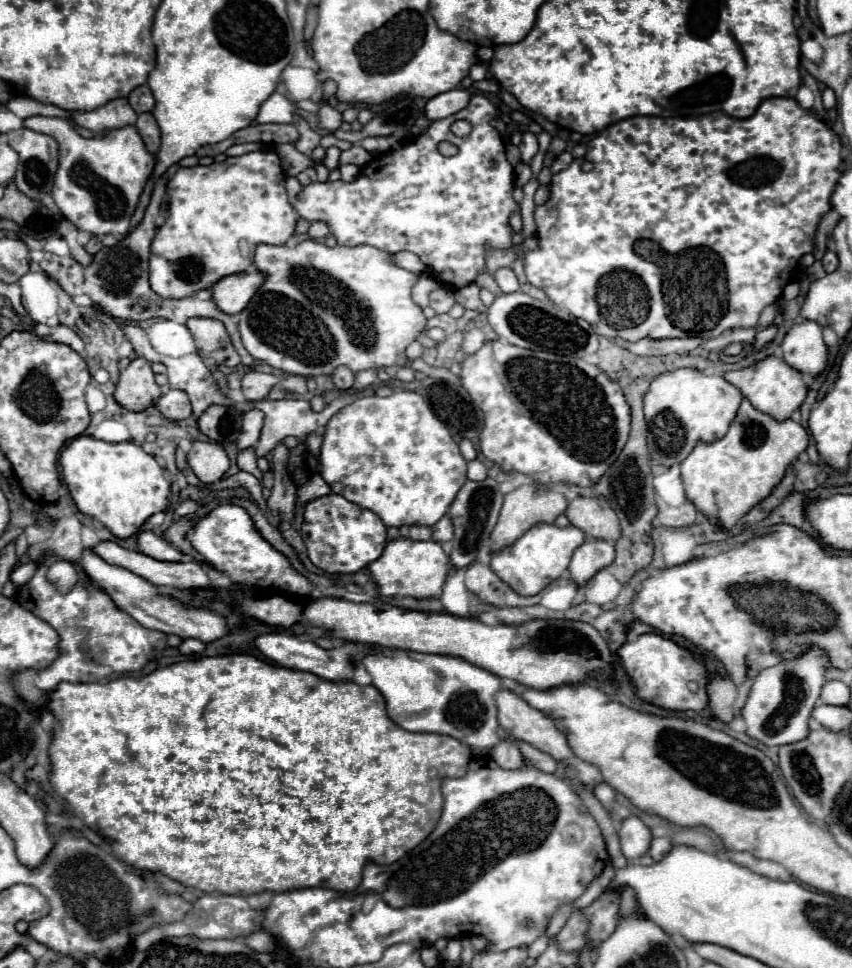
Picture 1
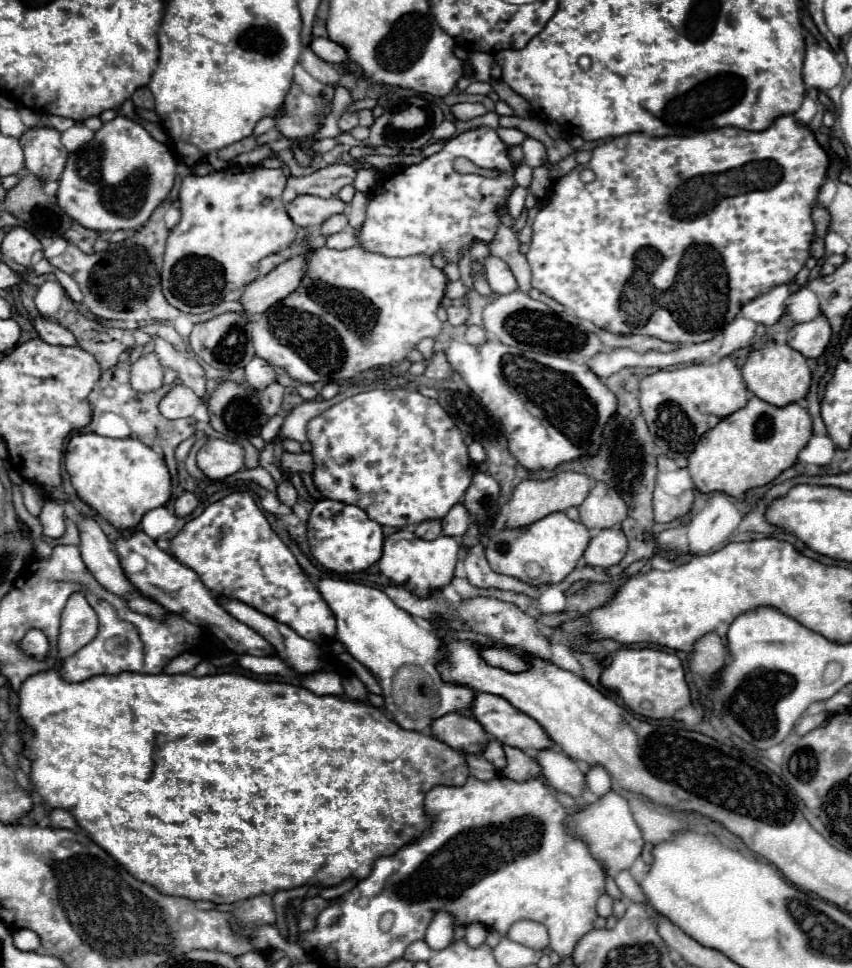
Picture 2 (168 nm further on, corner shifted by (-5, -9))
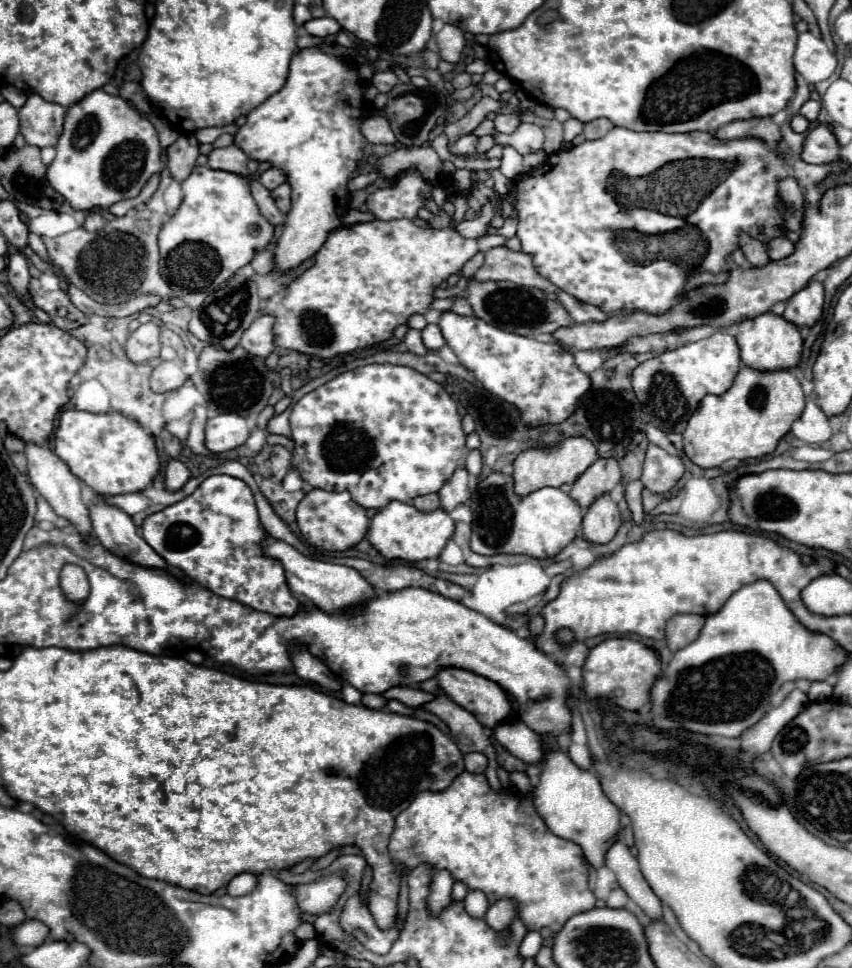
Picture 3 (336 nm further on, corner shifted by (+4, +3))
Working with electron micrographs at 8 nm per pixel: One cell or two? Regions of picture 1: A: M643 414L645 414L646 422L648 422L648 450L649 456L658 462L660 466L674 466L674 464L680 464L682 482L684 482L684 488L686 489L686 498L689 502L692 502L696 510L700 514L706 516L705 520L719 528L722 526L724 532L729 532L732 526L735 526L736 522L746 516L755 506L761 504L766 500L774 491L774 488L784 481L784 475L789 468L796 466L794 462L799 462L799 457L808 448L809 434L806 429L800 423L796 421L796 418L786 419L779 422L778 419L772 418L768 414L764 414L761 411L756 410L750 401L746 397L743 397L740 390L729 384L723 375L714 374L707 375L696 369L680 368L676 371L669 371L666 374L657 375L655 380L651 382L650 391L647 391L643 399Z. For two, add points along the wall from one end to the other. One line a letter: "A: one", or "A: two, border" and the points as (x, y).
A: two, border (743, 397), (726, 432), (712, 442), (700, 441), (680, 464)

